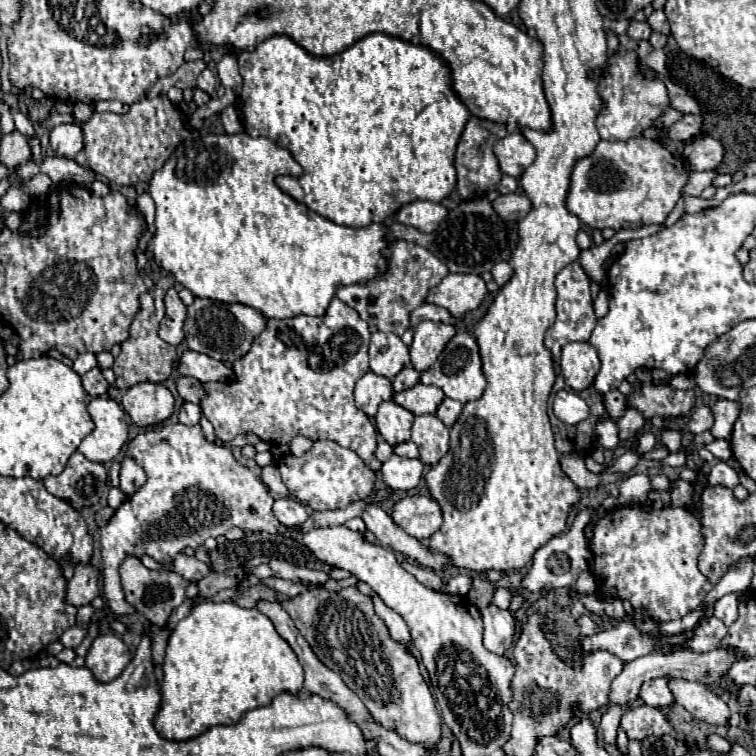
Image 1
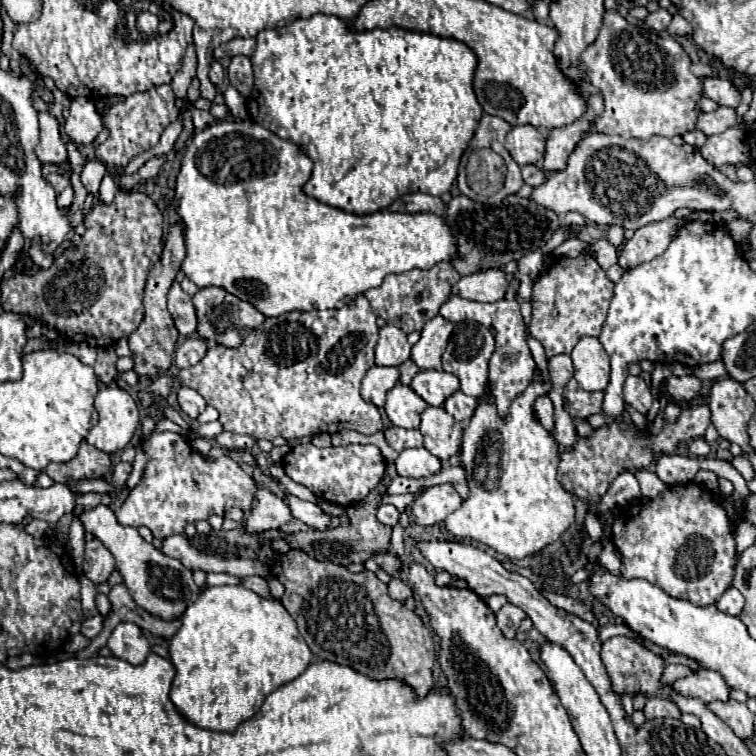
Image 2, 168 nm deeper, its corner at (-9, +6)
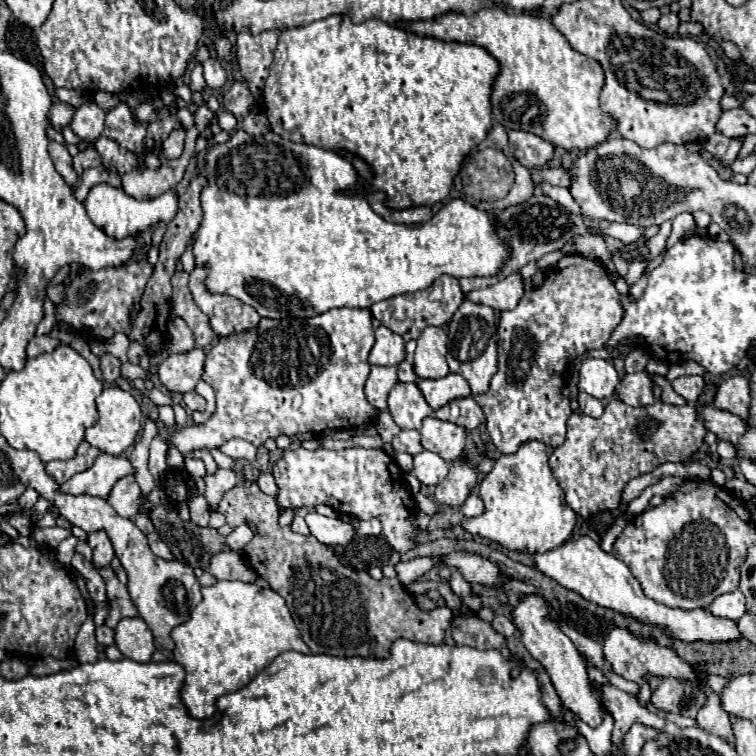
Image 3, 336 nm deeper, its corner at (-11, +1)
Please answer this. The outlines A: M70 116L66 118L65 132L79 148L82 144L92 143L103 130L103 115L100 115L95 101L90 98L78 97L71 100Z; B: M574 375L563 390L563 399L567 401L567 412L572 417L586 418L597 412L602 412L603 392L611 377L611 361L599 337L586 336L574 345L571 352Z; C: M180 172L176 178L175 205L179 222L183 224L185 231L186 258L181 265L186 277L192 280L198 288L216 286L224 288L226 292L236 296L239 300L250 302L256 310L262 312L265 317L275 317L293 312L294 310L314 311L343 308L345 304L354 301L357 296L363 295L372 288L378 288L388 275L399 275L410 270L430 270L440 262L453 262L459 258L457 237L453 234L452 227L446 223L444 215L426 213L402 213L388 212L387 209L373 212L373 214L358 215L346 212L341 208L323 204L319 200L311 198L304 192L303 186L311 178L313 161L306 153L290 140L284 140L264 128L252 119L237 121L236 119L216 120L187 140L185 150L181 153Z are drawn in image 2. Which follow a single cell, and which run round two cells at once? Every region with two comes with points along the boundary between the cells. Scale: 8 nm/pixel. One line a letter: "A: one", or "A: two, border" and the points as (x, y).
A: one
B: two, border (573, 376), (584, 389), (590, 391), (599, 390), (602, 393)
C: one

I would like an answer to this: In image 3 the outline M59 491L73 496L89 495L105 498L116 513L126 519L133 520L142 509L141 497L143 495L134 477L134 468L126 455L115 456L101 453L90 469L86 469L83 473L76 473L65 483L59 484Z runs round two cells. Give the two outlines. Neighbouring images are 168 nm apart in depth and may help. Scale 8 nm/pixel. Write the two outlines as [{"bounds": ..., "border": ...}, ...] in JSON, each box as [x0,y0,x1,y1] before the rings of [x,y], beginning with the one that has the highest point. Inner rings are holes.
[{"bounds":[59,453,134,498],"border":[[[101,453],[90,469],[76,473],[65,483],[59,484],[59,491],[73,496],[89,495],[105,498],[116,481],[128,474],[134,474],[134,468],[126,455]]]},{"bounds":[105,474,142,520],"border":[[[128,474],[116,481],[105,499],[120,517],[133,520],[142,509],[141,497],[134,474]]]}]

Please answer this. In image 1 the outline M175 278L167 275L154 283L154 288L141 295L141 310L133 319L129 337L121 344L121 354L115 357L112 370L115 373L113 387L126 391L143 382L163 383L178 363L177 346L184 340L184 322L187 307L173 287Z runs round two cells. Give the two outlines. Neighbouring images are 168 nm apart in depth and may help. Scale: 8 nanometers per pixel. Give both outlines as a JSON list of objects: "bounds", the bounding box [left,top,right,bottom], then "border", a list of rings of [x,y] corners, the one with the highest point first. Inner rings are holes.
[{"bounds":[112,274,178,391],"border":[[[169,274],[159,279],[156,284],[154,283],[154,288],[141,295],[141,310],[137,312],[137,316],[131,323],[129,337],[123,343],[120,343],[121,354],[115,357],[112,366],[113,373],[116,376],[114,384],[112,384],[113,387],[126,391],[131,386],[143,382],[163,383],[176,368],[176,363],[178,363],[177,347],[162,340],[158,333],[162,317],[166,312],[165,296],[167,290],[172,288],[175,282],[174,276]]]},{"bounds":[158,287,187,346],"border":[[[172,287],[167,290],[164,300],[166,312],[158,330],[159,337],[168,344],[178,346],[184,340],[184,322],[186,319],[187,307],[183,304],[179,293]]]}]

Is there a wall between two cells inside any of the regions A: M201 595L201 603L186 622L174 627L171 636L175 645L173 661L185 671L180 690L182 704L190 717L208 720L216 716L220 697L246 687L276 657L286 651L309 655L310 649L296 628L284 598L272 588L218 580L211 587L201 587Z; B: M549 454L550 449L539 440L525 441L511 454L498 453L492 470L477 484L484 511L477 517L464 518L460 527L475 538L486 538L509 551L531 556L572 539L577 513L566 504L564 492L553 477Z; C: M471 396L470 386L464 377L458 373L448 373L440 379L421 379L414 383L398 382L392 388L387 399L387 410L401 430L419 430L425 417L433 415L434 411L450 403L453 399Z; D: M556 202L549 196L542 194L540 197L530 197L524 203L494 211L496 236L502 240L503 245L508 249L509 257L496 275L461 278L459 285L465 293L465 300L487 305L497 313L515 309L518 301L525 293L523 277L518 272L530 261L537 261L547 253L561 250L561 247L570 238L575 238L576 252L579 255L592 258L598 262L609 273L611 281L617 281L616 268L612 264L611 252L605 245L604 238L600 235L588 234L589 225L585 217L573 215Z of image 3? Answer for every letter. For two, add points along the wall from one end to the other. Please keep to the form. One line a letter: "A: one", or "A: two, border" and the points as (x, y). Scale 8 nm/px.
A: one
B: one
C: two, border (417, 382), (416, 386), (423, 398), (434, 410)
D: two, border (517, 273), (508, 274), (494, 284), (469, 290), (465, 294)

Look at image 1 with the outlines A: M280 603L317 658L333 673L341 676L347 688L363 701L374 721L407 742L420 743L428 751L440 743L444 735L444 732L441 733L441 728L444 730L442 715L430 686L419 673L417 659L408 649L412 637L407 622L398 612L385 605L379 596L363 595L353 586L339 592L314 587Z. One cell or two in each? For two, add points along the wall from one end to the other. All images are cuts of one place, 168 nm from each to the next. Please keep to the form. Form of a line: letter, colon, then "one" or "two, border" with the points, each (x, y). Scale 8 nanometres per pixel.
A: two, border (371, 597), (373, 611), (384, 623), (388, 634), (407, 647)

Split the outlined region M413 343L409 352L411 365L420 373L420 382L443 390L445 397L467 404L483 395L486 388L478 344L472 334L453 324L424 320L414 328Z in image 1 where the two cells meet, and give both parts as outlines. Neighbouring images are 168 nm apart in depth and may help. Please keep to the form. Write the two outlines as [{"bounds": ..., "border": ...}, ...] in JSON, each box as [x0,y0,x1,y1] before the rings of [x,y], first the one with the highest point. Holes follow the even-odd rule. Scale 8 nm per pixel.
[{"bounds":[409,320,459,373],"border":[[[424,320],[414,328],[413,343],[409,352],[411,365],[419,373],[431,368],[449,340],[457,334],[459,328],[453,324]]]},{"bounds":[420,329,486,404],"border":[[[459,329],[457,334],[445,345],[435,364],[420,373],[420,382],[436,386],[443,390],[445,397],[457,400],[461,404],[467,404],[467,402],[481,398],[485,392],[486,381],[481,368],[482,362],[475,337]]]}]

